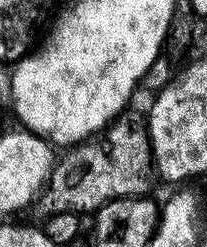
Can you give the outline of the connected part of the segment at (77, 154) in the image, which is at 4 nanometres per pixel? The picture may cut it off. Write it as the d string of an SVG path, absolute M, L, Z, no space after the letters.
M124 110L105 129L81 144L65 149L57 157L50 180L36 201L46 218L58 212L93 214L100 206L113 200L138 198L150 188L150 175L155 175L154 155L150 152L147 121L138 112Z

